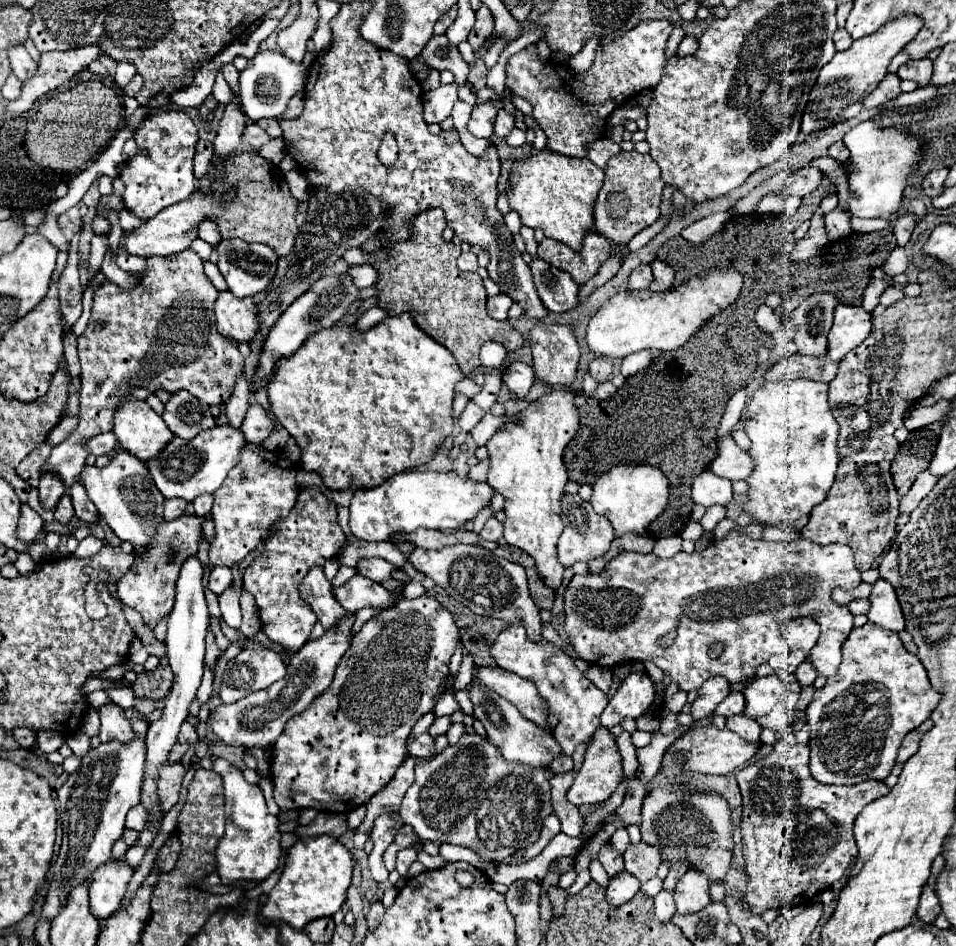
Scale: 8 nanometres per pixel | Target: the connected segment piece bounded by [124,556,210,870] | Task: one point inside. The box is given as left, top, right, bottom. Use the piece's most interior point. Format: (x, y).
(187, 623)

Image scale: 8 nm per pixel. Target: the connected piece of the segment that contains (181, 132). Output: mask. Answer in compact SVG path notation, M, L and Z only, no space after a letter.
M166 110L156 114L158 116L150 114L140 126L140 130L134 134L138 148L148 150L148 156L138 154L126 160L120 170L120 178L126 186L122 196L124 206L142 220L152 218L160 210L190 198L190 194L196 188L192 158L194 158L194 146L198 142L198 126L182 110Z

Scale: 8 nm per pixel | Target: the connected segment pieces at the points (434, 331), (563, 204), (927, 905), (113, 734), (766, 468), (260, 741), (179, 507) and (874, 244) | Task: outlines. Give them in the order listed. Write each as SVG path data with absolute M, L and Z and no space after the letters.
M438 208L424 210L418 214L412 222L412 238L408 242L386 242L384 238L378 238L378 234L362 248L366 252L374 252L378 248L388 248L392 258L386 262L376 262L372 264L380 280L376 282L378 286L378 306L386 308L390 316L396 314L412 314L414 322L426 330L436 342L446 346L460 370L468 376L476 366L480 366L478 352L480 346L488 340L500 342L506 346L508 352L518 350L524 342L522 334L512 328L508 322L498 322L488 316L486 312L486 288L482 284L482 278L476 272L462 272L458 270L458 256L460 256L460 246L446 244L442 240L442 232L446 228L444 212Z
M536 150L514 160L510 172L508 204L520 214L522 224L540 228L548 238L560 240L574 250L580 250L582 238L594 228L592 204L602 186L604 170L588 158L566 158L552 150Z
M926 884L924 890L922 890L922 896L920 896L920 904L918 904L916 916L918 916L920 920L924 920L926 924L932 924L938 914L940 914L940 902L938 902L934 890Z
M114 702L102 706L98 710L100 714L100 742L108 742L108 740L120 740L122 744L130 742L134 738L134 732L132 732L132 726L130 726L130 720L124 716L122 708L116 706Z
M786 380L786 382L768 382L752 394L750 404L746 406L744 430L752 440L748 450L754 460L754 470L746 478L750 490L744 502L744 512L752 516L758 524L794 524L798 518L808 516L814 506L824 502L838 466L838 424L828 406L828 384L814 380Z
M346 616L336 630L326 632L320 640L306 642L306 646L302 646L302 650L298 650L298 654L294 654L294 658L290 660L286 678L274 682L266 690L248 694L248 698L240 698L232 704L220 704L216 710L212 710L208 726L214 736L228 746L256 746L262 750L270 748L270 744L274 744L278 740L278 734L284 730L284 724L306 710L306 706L310 706L310 702L314 702L314 698L318 698L318 694L322 694L330 686L334 670L342 654L350 646L352 622L354 616Z
M174 498L174 500L166 500L164 502L164 520L176 520L184 514L184 508L186 508L186 500L182 498Z
M762 214L732 216L720 232L716 232L702 244L690 244L682 236L670 238L658 250L658 260L674 268L676 272L674 286L680 286L682 280L686 282L690 276L704 276L712 268L736 268L744 276L744 286L742 286L742 294L738 296L738 302L734 302L734 306L730 306L728 310L720 310L716 318L710 318L710 322L706 322L706 326L702 326L702 330L698 330L698 334L694 334L694 338L686 342L686 346L674 352L662 352L658 358L654 358L654 362L646 370L626 378L626 384L618 390L618 394L612 400L588 398L588 402L580 408L580 420L582 420L580 430L564 450L564 462L568 468L570 480L576 480L580 484L594 484L602 472L610 470L616 464L650 464L650 466L658 466L668 476L670 504L662 512L662 516L658 516L648 526L646 534L650 534L652 538L676 536L682 532L684 524L690 520L690 512L694 506L690 498L690 486L692 486L692 480L698 474L702 474L702 470L708 468L710 460L716 454L716 430L724 414L726 402L738 388L746 386L754 378L754 372L758 366L756 364L758 348L772 344L772 336L764 334L754 320L754 314L764 304L766 296L770 292L780 292L782 296L788 296L788 292L794 286L800 286L800 284L806 286L808 268L812 268L810 284L814 284L818 276L820 280L822 276L824 280L828 280L830 268L834 266L834 292L848 290L850 286L850 304L860 306L864 290L870 280L870 270L876 266L882 266L888 254L896 248L896 238L894 238L892 228L884 228L880 232L868 234L868 240L844 240L844 244L830 244L822 254L816 256L816 260L812 258L810 262L796 264L796 262L790 262L788 254L796 242L794 230L800 226L800 220L806 220L806 218L798 214L790 218L788 222L778 222L778 216L762 216Z

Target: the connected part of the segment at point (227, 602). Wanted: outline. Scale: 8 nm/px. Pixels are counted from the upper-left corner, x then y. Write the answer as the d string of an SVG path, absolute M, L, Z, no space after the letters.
M240 564L232 566L232 574L234 574L234 582L230 584L230 590L226 590L222 596L218 596L220 600L220 610L222 610L222 618L230 628L240 628L242 622L242 610L240 610L240 594L242 594L242 572L240 572Z

